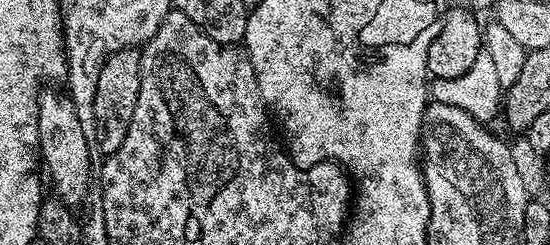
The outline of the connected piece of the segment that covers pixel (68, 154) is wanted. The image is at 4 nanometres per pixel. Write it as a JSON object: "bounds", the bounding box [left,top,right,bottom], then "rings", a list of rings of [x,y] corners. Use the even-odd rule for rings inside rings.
{"bounds":[40,94,90,210],"rings":[[[66,94],[60,96],[45,95],[40,102],[40,160],[48,167],[48,176],[52,179],[52,188],[55,195],[69,208],[76,210],[78,206],[88,196],[88,144],[90,148],[90,138],[82,130],[82,124],[78,122],[76,108],[72,104],[72,99]]]}

